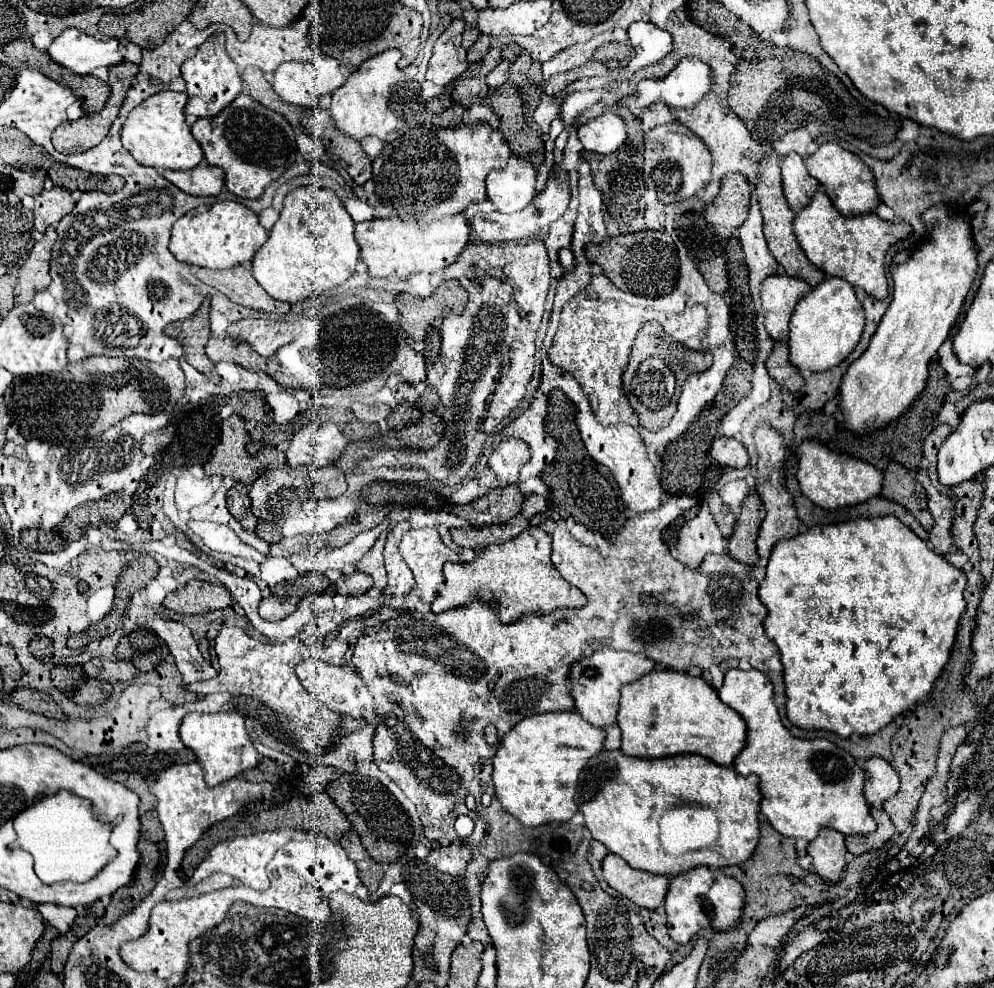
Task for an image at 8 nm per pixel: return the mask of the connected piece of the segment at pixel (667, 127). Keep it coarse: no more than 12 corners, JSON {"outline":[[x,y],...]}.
{"outline":[[679,122],[645,134],[645,184],[663,204],[711,180],[711,152]]}

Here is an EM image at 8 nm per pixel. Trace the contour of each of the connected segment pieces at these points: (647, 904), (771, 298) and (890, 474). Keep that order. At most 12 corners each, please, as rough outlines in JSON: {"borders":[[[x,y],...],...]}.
{"borders":[[[607,854],[605,882],[655,910],[665,904],[667,876],[633,870],[621,856]],[[791,276],[761,284],[765,328],[789,340],[789,318],[811,286]],[[899,462],[887,466],[881,496],[901,504],[927,532],[925,488]]]}

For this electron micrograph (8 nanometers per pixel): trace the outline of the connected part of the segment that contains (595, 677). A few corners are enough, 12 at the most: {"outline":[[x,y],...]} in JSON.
{"outline":[[597,650],[571,670],[585,722],[617,724],[619,690],[649,674],[645,654]]}

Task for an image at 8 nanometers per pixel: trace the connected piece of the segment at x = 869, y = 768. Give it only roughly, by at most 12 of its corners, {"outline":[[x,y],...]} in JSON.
{"outline":[[883,758],[865,762],[865,798],[877,806],[899,790]]}

